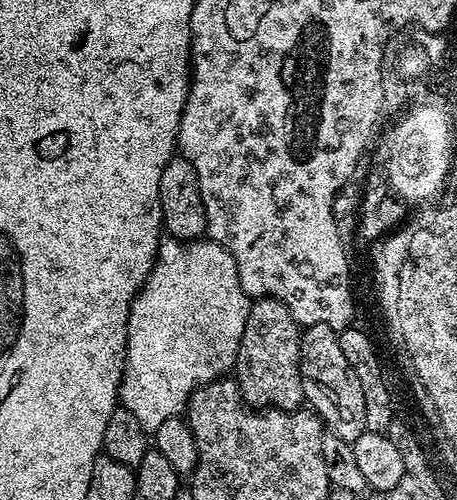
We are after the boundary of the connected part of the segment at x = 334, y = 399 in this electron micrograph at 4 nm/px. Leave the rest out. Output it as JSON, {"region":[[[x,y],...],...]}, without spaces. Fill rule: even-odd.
{"region":[[[313,324],[302,330],[300,343],[300,378],[306,404],[322,420],[328,432],[349,444],[367,431],[367,410],[359,377],[339,348],[338,332],[326,324]]]}

